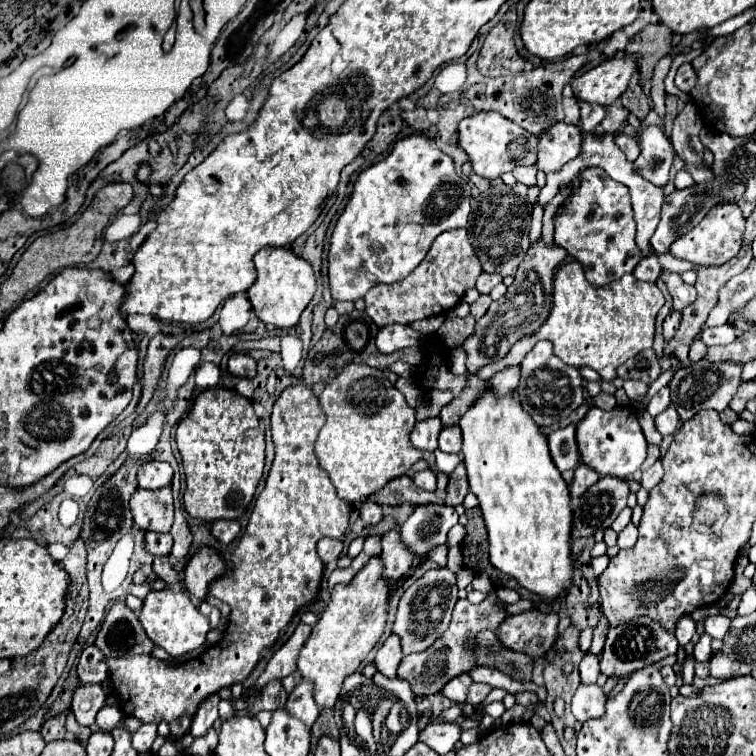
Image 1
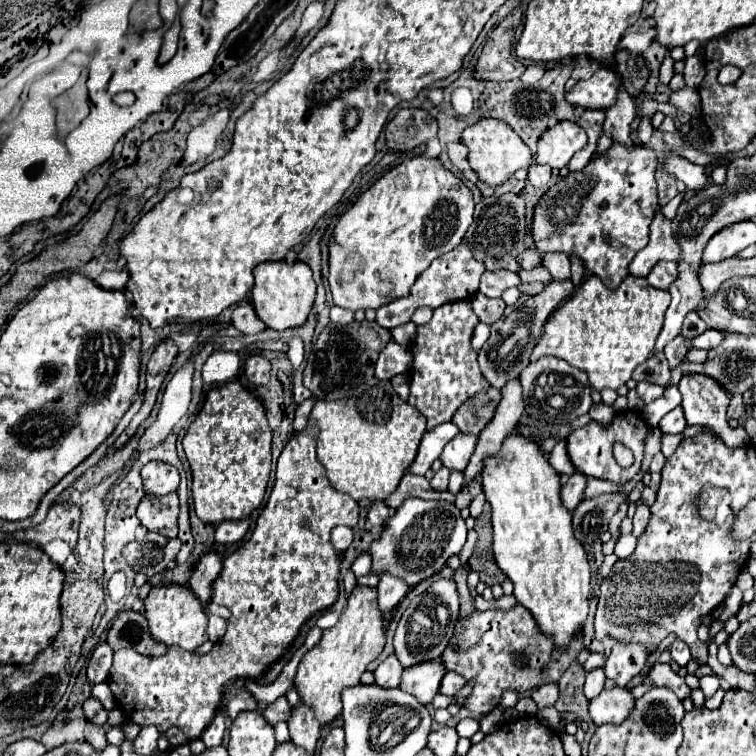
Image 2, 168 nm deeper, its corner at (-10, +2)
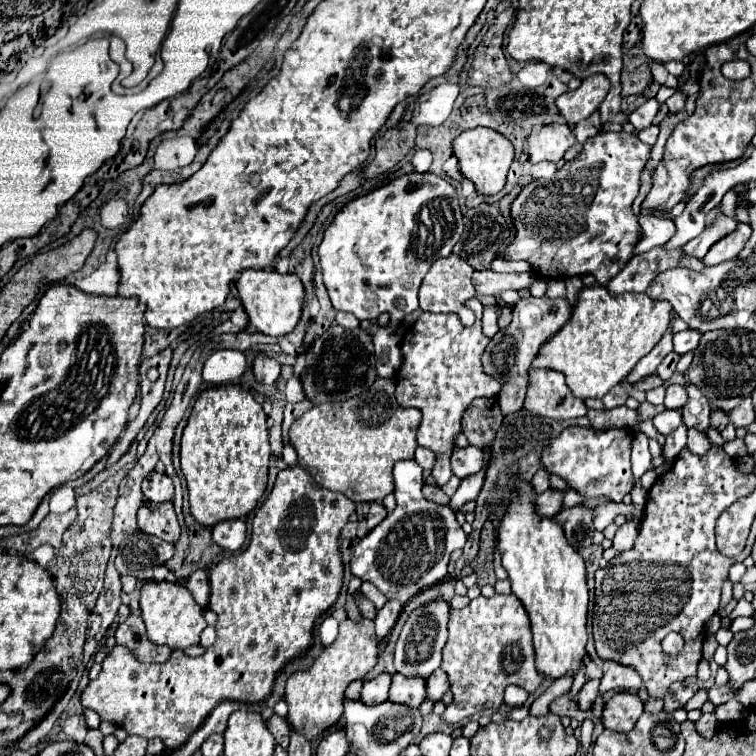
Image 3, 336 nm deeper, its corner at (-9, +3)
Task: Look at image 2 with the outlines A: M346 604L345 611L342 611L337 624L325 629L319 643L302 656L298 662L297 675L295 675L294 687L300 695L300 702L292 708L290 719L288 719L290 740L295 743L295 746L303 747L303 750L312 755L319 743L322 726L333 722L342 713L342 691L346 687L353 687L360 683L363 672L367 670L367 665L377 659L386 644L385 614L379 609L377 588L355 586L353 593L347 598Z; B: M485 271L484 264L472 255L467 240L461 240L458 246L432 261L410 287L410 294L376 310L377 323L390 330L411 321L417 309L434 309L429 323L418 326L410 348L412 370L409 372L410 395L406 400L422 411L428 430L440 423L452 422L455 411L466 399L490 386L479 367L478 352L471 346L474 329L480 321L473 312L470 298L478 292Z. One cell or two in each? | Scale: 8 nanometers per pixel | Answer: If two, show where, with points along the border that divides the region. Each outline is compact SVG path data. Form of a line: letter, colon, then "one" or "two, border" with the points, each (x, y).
A: two, border (300, 702), (304, 702), (313, 710), (321, 726)
B: two, border (469, 300), (465, 298), (446, 302), (434, 310)

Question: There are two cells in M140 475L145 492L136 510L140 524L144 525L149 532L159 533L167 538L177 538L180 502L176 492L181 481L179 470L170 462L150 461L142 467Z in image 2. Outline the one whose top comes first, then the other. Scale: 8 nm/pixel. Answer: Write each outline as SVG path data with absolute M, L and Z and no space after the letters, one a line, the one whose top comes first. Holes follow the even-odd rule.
M150 461L140 471L144 492L152 495L167 495L177 492L181 474L173 463Z
M176 492L160 496L145 493L137 506L136 514L140 524L149 532L177 538L179 507L179 495Z

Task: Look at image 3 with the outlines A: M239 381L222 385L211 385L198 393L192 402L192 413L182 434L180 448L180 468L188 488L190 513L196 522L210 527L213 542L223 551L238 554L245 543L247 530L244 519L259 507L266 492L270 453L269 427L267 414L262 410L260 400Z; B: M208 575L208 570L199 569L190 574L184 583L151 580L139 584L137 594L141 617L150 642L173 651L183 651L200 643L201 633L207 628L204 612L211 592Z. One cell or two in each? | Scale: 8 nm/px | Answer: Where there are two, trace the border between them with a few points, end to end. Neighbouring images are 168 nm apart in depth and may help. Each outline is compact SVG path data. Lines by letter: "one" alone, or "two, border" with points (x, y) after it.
A: two, border (243, 520), (241, 518), (223, 519), (212, 528)
B: two, border (184, 583), (193, 599), (204, 609)

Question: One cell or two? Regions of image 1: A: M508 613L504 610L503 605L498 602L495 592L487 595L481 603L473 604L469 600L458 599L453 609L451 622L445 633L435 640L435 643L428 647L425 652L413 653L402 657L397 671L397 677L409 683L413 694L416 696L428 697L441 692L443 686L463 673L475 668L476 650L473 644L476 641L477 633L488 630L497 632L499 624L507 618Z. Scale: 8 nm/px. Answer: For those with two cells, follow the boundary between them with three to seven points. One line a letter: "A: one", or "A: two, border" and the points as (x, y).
A: one

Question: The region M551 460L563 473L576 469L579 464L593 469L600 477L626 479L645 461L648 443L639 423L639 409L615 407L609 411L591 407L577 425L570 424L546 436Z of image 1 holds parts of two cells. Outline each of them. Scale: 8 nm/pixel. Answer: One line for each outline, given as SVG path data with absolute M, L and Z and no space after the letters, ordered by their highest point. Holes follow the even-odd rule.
M591 407L576 425L576 441L580 464L593 469L600 477L626 479L645 461L648 443L639 423L639 409L615 407L609 411Z
M570 424L546 436L551 460L555 467L563 473L576 469L580 464L576 441L576 425Z

